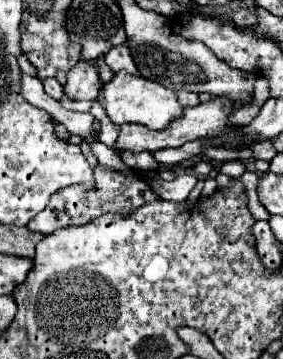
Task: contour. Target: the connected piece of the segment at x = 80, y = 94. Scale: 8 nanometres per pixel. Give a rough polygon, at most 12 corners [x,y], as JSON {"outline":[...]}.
{"outline":[[79,60],[67,74],[65,94],[95,100],[101,78],[93,62]]}

